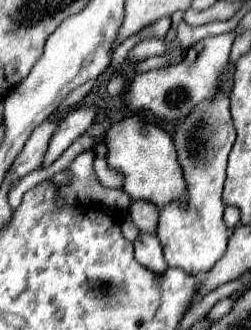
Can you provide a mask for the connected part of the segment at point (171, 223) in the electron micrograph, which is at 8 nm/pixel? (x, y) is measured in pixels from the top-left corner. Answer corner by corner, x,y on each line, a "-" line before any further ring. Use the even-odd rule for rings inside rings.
221,91
213,101
205,101
193,115
179,123
173,135
179,163
185,169
185,181
189,189
189,203
183,209
177,201
159,209
157,237
163,245
165,261
169,267
179,267
189,275
207,273
225,253
229,231
223,221
223,181
227,169
227,157
235,143
235,127
229,113
229,97

